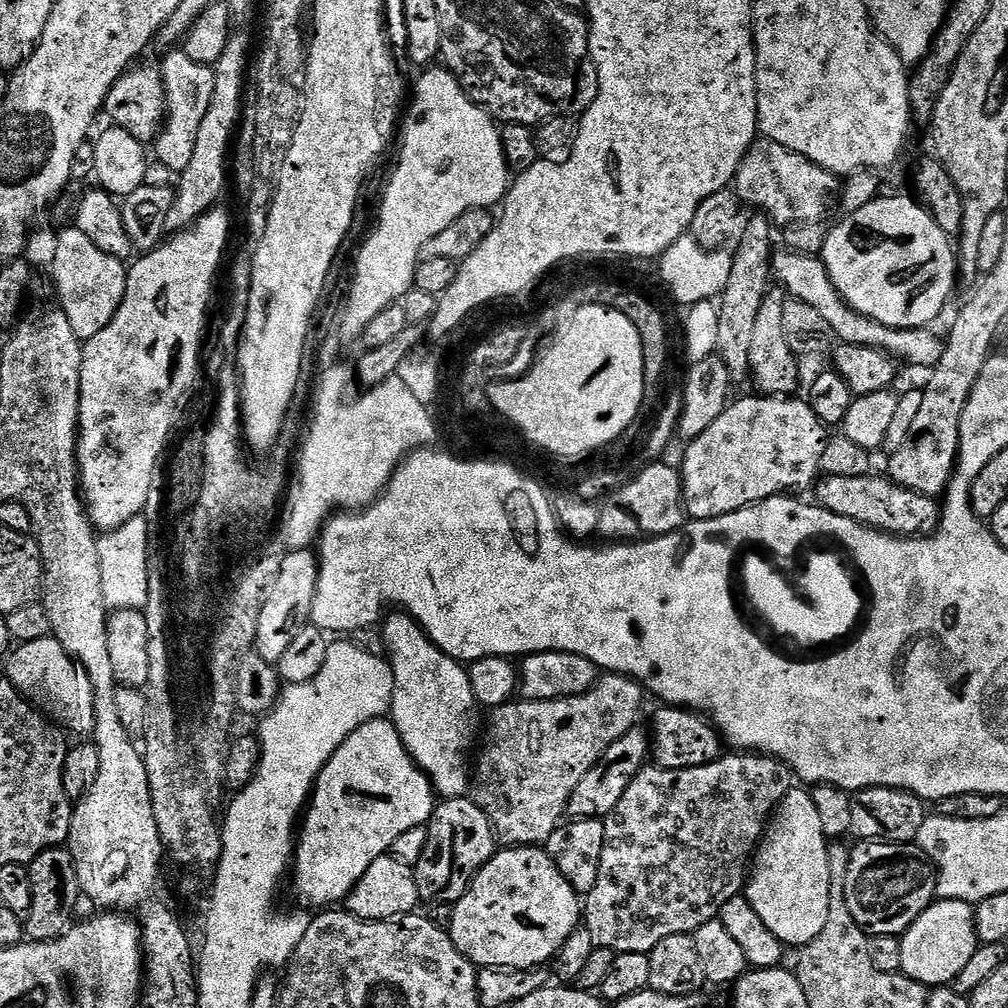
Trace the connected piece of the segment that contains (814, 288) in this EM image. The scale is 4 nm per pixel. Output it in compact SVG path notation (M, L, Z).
M791 250L783 251L777 251L771 257L770 263L775 279L776 276L780 279L781 285L779 284L779 287L791 299L802 300L810 306L814 306L814 310L818 310L818 314L822 314L822 318L828 323L829 329L840 335L839 339L843 343L880 348L897 361L909 360L912 364L921 364L924 370L931 369L932 365L938 362L942 340L941 337L938 338L931 332L931 327L897 328L889 324L883 324L878 320L872 320L871 317L864 316L861 312L856 312L841 298L840 292L834 286L823 259L819 255Z

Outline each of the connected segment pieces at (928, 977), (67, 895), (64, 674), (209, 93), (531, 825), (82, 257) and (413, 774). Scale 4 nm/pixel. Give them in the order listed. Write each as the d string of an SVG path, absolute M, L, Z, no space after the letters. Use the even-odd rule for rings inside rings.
M937 899L899 939L902 952L899 971L925 986L951 985L980 945L975 907L966 900Z
M67 847L48 848L40 852L30 865L32 873L32 909L26 917L26 936L33 940L57 940L74 923L72 915L76 912L76 903L82 900L75 858Z
M45 638L23 641L17 648L20 649L13 656L6 674L13 686L20 690L20 695L39 705L57 725L63 726L69 733L91 733L95 714L90 678L68 655L63 645L55 638Z
M182 48L177 49L176 52L166 53L164 61L159 61L158 67L164 79L164 89L168 92L168 106L162 127L154 141L154 147L156 147L157 158L169 168L172 174L179 174L184 171L180 167L180 122L192 122L194 133L198 134L214 94L216 71L211 65L190 58Z
M604 674L597 679L592 687L573 696L559 696L553 700L525 700L520 698L516 700L518 701L517 704L507 702L491 709L492 717L488 720L488 729L485 730L484 741L480 744L480 753L474 756L474 767L470 772L470 796L488 816L496 839L501 845L540 846L550 838L550 834L554 834L557 824L565 819L568 811L568 799L574 794L574 786L578 786L578 782L582 782L582 778L586 778L586 774L595 766L598 758L602 758L602 754L608 749L610 742L622 738L622 734L626 734L626 730L637 727L639 720L636 719L640 716L640 703L643 702L644 696L646 697L645 689L637 684L631 676Z
M74 226L56 240L56 249L52 252L52 280L56 283L58 307L66 314L74 334L81 342L87 342L94 334L106 330L106 326L119 310L126 294L128 268L125 261L117 256L98 250L82 230Z
M377 718L358 726L325 762L303 813L294 844L297 894L308 904L324 904L320 906L335 905L332 904L335 900L343 901L372 860L385 855L391 849L388 847L403 832L419 824L420 827L427 825L433 807L432 783L404 749L402 738L391 719Z

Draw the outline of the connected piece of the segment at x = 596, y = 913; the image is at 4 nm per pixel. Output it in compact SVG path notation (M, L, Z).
M732 754L736 756L721 755L719 760L711 760L708 764L694 766L693 768L662 768L659 766L645 766L638 775L632 779L630 786L626 786L626 794L610 810L610 814L603 817L604 845L602 858L598 866L598 882L594 882L592 891L587 893L586 903L582 908L583 927L590 930L593 945L601 948L610 948L613 952L646 952L652 951L662 938L670 938L674 934L692 934L704 923L711 920L733 896L741 895L746 884L746 873L750 868L750 861L764 835L764 829L776 811L780 799L794 786L794 773L782 760L767 754Z

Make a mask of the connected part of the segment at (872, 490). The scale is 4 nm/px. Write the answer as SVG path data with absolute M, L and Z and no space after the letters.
M825 475L825 480L815 485L815 499L840 516L850 516L861 524L893 534L928 534L937 527L942 508L933 497L905 487L887 475L872 475Z

